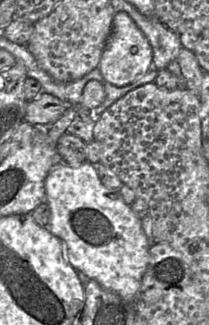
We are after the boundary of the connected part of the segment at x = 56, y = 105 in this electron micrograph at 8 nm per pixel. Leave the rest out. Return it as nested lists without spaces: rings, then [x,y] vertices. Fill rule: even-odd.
[[[43,92],[37,99],[27,102],[25,121],[31,124],[53,123],[68,110],[69,106],[70,103]]]

